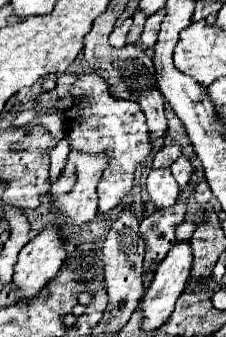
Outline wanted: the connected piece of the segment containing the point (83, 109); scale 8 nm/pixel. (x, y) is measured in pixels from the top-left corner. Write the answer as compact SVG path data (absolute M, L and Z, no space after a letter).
M61 75L59 83L53 91L39 95L35 101L35 107L47 107L47 105L59 105L55 113L65 115L71 119L71 149L85 151L85 153L111 153L111 163L107 165L99 185L99 211L107 213L109 209L117 207L131 191L133 185L133 173L139 163L145 163L145 159L151 153L151 139L145 123L145 115L139 109L137 103L115 99L109 93L109 87L103 77L99 75Z

